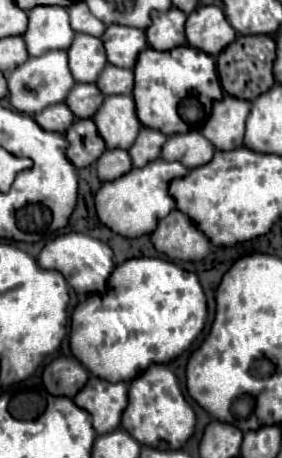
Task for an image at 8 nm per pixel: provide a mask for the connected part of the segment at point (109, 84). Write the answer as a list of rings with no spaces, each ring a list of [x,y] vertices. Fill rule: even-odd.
[[[106,64],[100,78],[96,80],[96,86],[100,86],[102,94],[132,94],[134,88],[134,72],[126,68],[118,68],[112,64]]]

